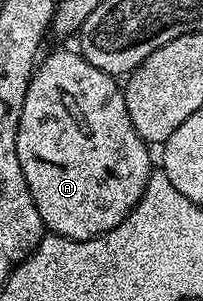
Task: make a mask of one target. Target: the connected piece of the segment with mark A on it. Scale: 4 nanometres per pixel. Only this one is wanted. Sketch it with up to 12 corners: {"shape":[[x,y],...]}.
{"shape":[[61,48],[34,67],[19,166],[50,233],[141,201],[151,148],[122,85]]}

